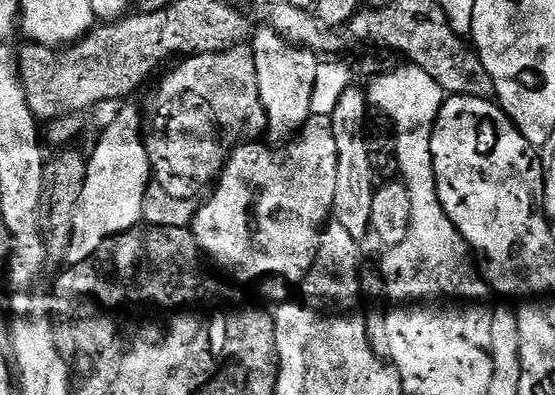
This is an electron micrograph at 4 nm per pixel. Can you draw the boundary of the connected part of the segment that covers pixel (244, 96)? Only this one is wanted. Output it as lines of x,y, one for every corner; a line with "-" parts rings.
238,43
219,52
190,54
179,65
187,69
187,77
191,77
195,93
199,93
199,97
207,97
207,101
211,101
211,113
223,121
223,145
227,145
227,137
231,137
232,145
237,146
247,140
260,138
257,136
266,132
268,116
261,103
257,65
250,44

